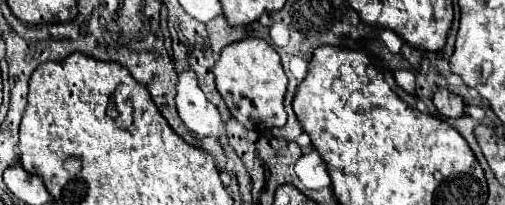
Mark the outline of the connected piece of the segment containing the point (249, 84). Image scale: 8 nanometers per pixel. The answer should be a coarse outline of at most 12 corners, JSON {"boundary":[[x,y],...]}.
{"boundary":[[258,37],[222,49],[216,87],[232,117],[286,125],[288,77]]}

